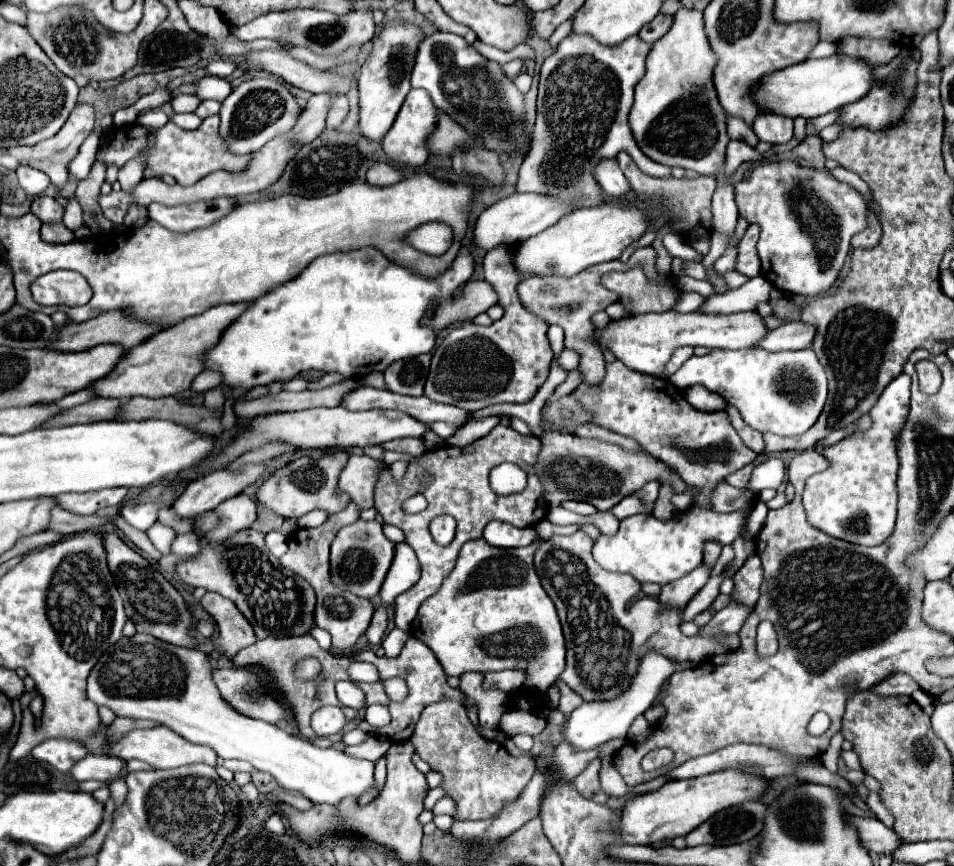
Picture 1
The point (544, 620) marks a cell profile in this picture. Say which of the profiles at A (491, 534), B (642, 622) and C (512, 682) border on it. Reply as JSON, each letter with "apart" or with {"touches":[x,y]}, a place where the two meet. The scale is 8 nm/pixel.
{"A":{"touches":[505,547]},"B":{"touches":[554,607]},"C":{"touches":[510,669]}}

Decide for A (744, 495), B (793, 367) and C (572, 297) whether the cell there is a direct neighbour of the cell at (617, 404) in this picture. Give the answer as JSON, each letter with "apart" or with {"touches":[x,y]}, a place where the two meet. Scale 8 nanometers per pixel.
{"A":{"touches":[711,490]},"B":{"touches":[673,383]},"C":{"touches":[600,382]}}

